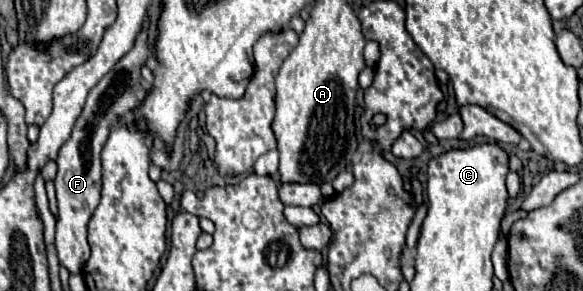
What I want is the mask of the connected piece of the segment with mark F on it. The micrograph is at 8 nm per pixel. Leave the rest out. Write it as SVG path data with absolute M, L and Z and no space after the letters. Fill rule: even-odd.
M145 28L135 40L135 46L129 54L125 54L101 80L99 84L89 92L85 108L73 128L71 138L61 146L57 156L57 178L55 178L55 190L57 190L57 202L59 202L59 220L57 220L57 238L55 248L61 266L65 266L71 274L81 274L83 264L91 256L91 248L87 244L87 222L93 216L97 204L99 204L99 192L101 192L101 162L99 152L109 136L109 132L115 126L121 126L125 116L131 112L131 108L137 104L137 92L141 88L141 74L139 68L149 58L147 48L147 32Z

